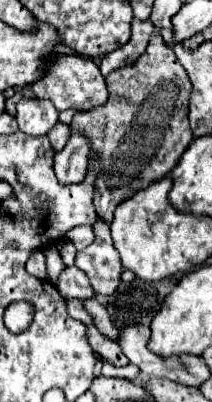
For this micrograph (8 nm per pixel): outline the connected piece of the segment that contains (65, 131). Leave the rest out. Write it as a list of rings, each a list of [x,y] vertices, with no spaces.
[[[57,123],[57,125],[47,133],[47,137],[49,137],[49,141],[51,141],[53,151],[55,151],[55,153],[59,153],[59,151],[65,147],[67,139],[69,139],[69,125]]]

